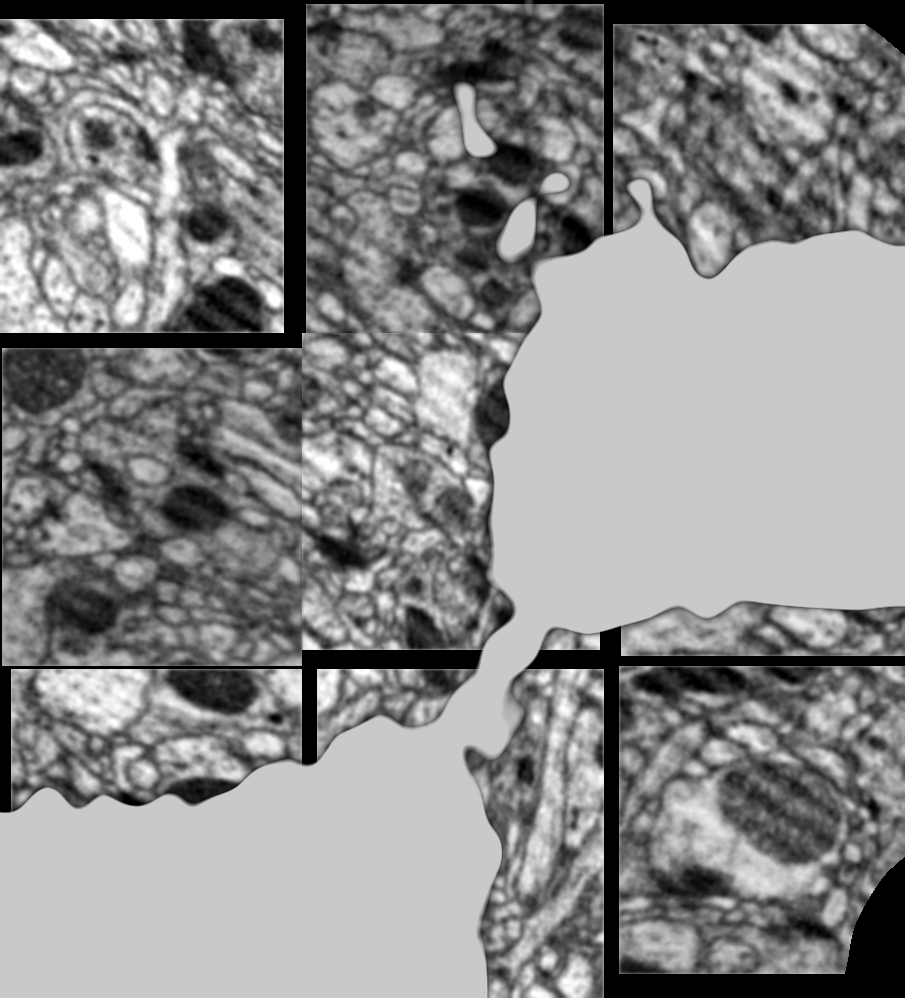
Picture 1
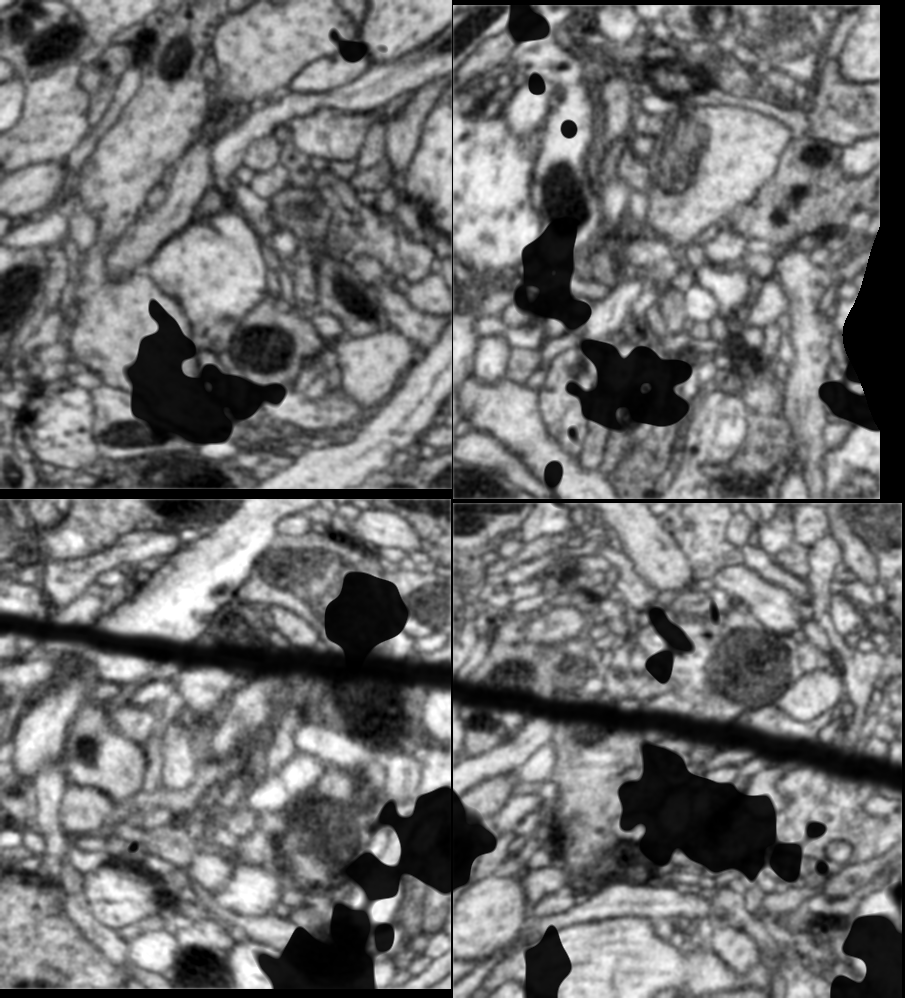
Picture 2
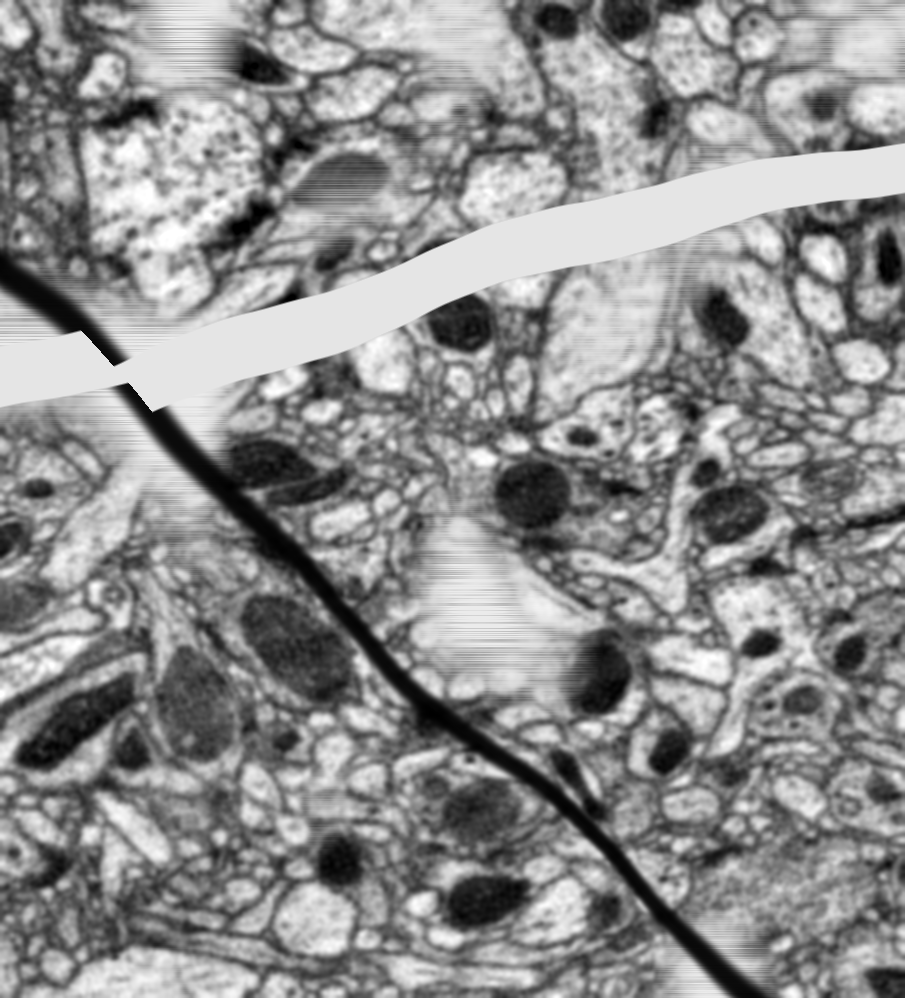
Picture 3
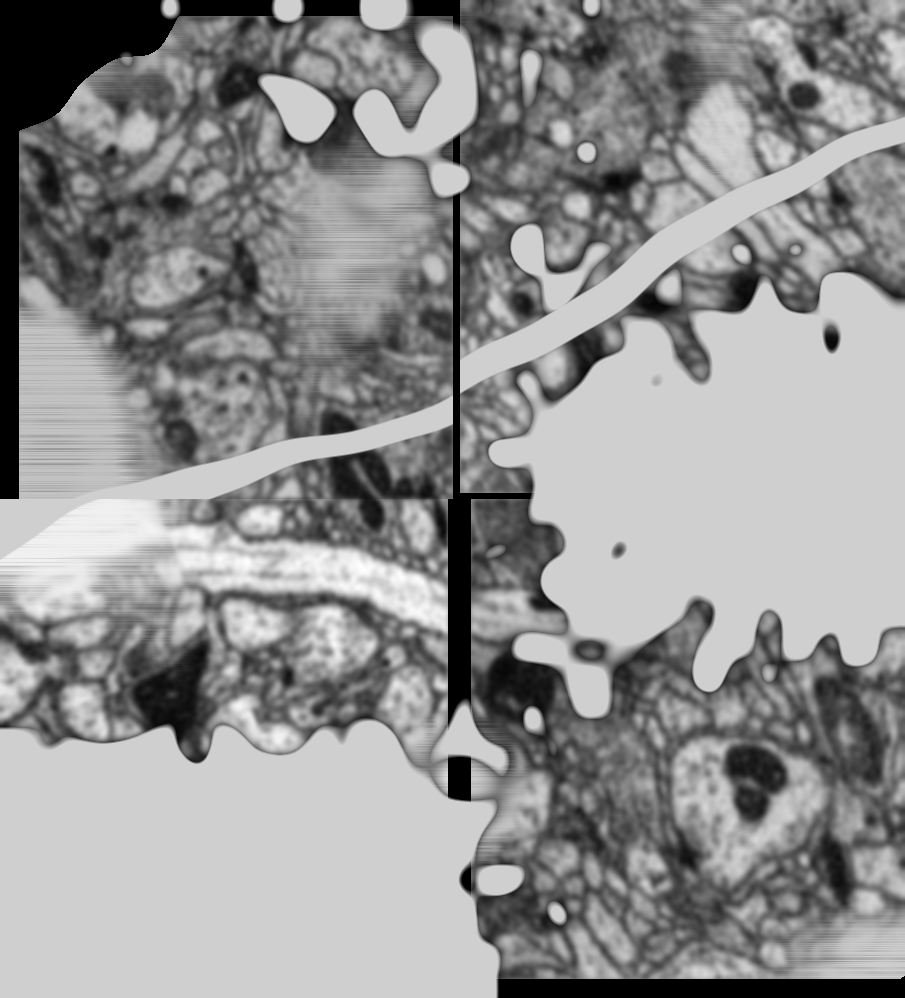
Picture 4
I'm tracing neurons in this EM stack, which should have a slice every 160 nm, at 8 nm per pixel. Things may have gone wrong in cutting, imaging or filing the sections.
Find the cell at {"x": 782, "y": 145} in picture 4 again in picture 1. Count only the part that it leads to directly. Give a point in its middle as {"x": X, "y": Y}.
{"x": 708, "y": 236}

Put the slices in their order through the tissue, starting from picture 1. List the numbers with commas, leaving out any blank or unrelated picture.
1, 3, 2, 4

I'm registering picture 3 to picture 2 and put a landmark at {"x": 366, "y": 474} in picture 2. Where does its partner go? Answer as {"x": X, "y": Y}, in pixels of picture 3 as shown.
{"x": 382, "y": 453}

